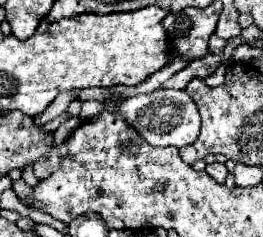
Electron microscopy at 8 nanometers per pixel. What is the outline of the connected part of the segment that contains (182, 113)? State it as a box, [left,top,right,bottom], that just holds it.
[80,89,200,147]

